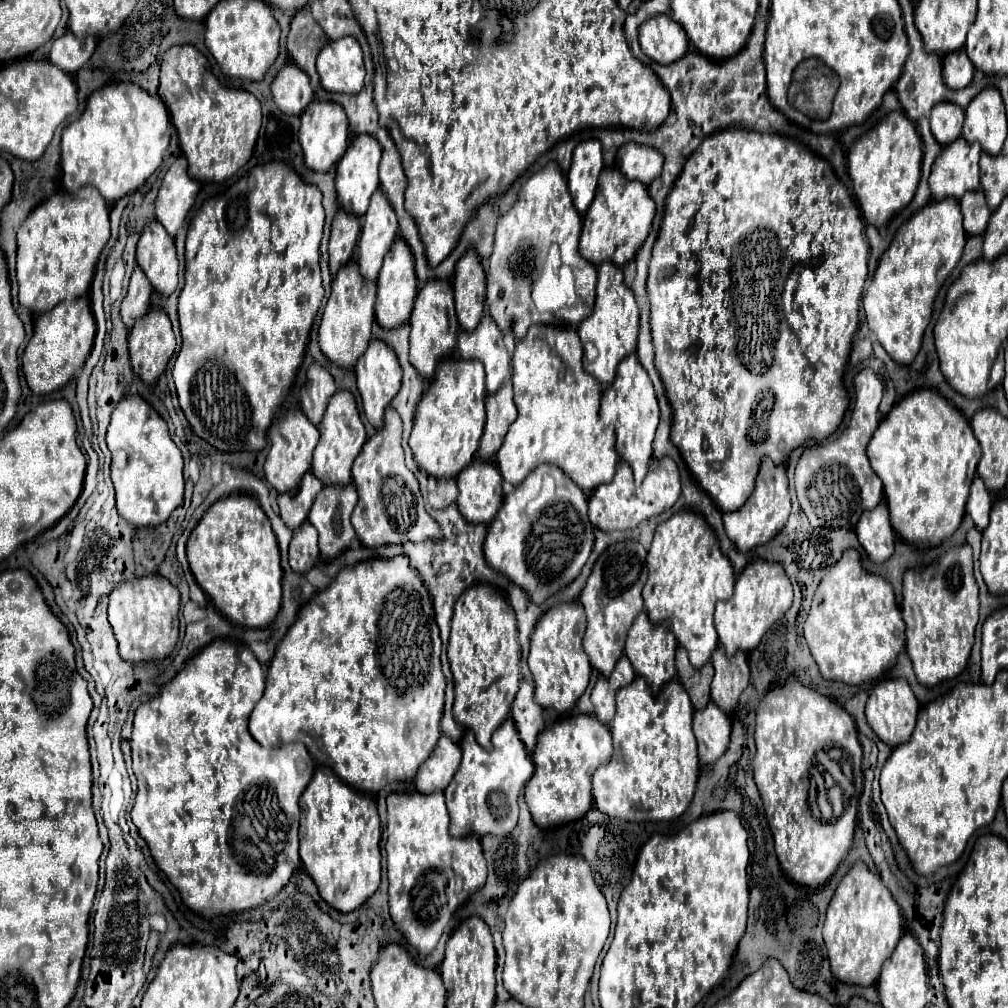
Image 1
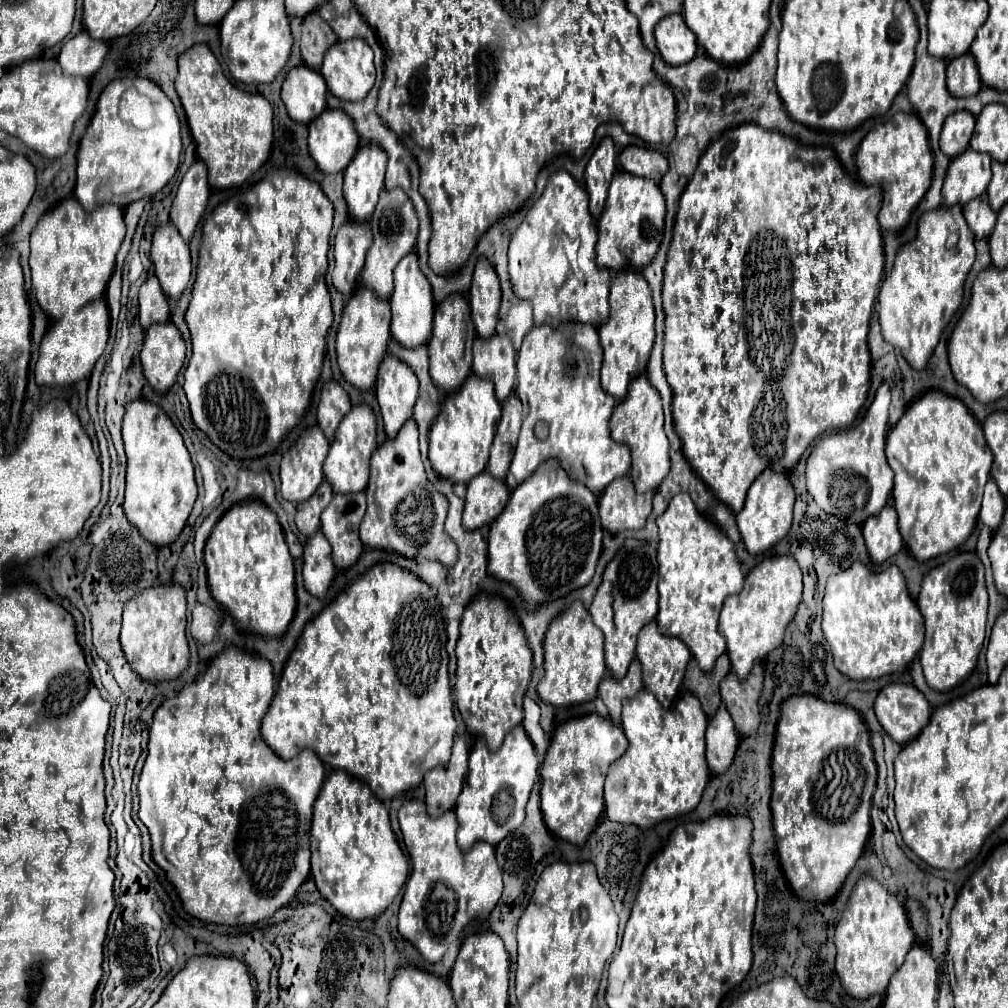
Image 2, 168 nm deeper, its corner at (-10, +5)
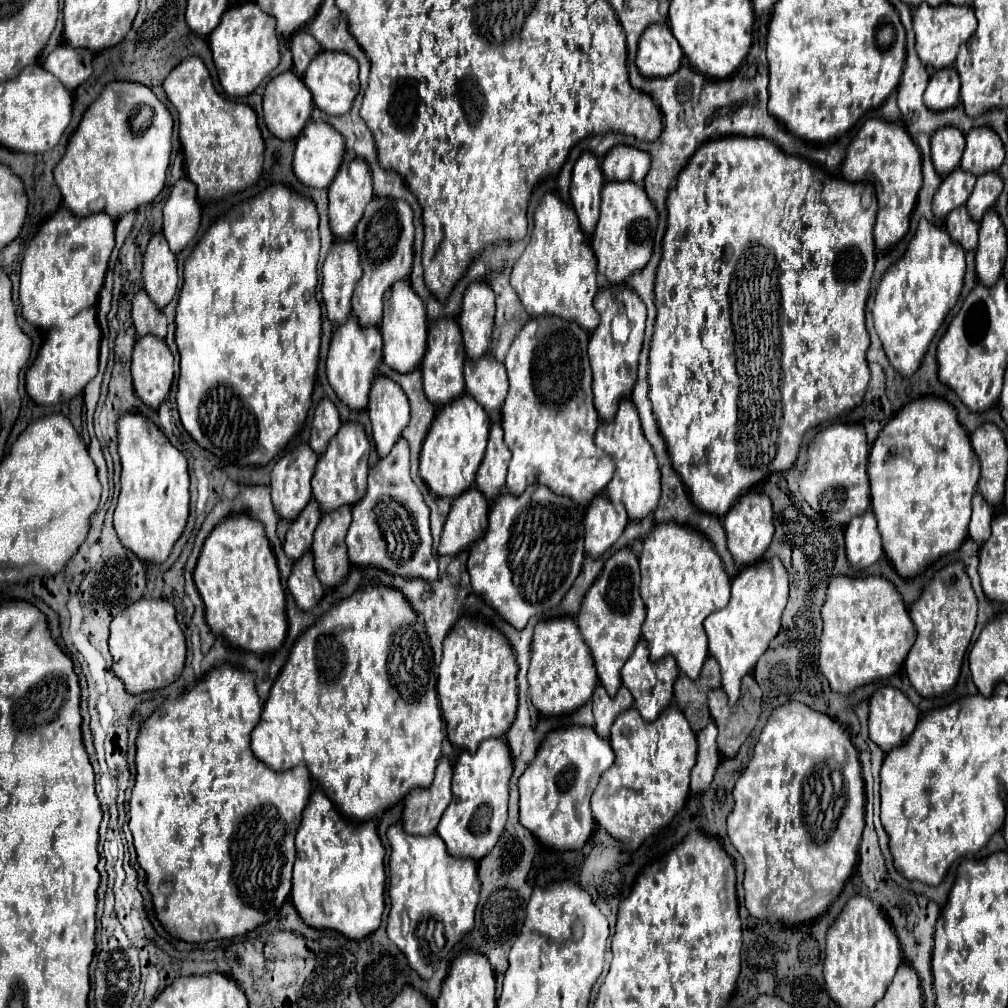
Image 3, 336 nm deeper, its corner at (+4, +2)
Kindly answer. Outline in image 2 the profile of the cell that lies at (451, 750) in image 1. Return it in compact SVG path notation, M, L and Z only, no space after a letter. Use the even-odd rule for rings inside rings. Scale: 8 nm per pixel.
M461 735L455 737L453 755L447 765L437 765L429 773L425 773L423 785L427 791L427 811L437 817L455 807L455 801L461 793L463 779L467 775L467 757L469 749Z

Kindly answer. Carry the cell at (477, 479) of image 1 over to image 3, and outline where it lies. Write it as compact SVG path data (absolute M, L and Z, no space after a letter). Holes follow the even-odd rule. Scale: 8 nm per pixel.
M469 488L467 492L463 492L451 504L451 512L447 514L437 554L455 556L481 540L481 536L485 534L487 514L489 504L477 488Z

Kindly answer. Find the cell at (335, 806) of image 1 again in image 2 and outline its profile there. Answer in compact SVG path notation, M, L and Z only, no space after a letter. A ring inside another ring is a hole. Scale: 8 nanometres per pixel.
M343 769L331 771L313 807L311 877L321 895L349 919L375 919L407 881L407 859L389 825L387 807Z

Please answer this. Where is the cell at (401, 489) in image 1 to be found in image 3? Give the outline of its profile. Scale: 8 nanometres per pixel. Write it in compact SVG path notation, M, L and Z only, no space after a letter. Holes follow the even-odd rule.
M399 438L393 450L369 470L369 488L361 502L353 506L353 522L345 538L349 562L355 566L375 566L393 576L437 580L437 560L431 552L429 508L409 474L409 444Z

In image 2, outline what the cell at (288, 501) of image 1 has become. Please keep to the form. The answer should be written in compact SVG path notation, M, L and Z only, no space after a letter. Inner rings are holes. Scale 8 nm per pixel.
M323 481L315 495L311 495L307 501L299 503L297 505L297 515L295 515L295 525L299 529L301 535L309 537L311 533L315 533L319 529L319 517L321 517L321 511L329 505L333 497L333 489L327 481Z

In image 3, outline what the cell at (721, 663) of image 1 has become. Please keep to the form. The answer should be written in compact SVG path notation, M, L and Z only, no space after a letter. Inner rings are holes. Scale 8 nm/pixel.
M751 674L743 678L741 698L735 706L727 704L727 694L719 690L709 692L711 718L719 728L719 748L727 758L735 758L741 744L747 740L757 724L761 712L761 688Z

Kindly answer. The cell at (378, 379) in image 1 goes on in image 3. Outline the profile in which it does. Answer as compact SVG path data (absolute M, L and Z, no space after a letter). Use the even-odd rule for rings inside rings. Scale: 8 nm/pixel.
M377 376L369 394L369 418L379 458L385 458L409 424L409 400L399 384Z

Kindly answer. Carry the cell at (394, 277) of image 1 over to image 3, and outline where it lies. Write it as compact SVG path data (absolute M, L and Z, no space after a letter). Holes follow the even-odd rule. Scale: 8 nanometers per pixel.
M399 280L387 292L385 314L379 330L383 334L383 360L389 368L397 372L411 372L413 368L419 368L427 348L427 314L423 300L417 292L413 292L407 280Z

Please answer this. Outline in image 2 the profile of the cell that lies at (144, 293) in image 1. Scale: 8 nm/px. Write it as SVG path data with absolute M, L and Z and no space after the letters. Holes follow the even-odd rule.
M155 275L149 277L139 289L139 321L143 329L151 323L169 321L169 305Z

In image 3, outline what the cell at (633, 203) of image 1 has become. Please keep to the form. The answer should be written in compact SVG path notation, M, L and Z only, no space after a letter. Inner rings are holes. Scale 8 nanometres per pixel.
M607 182L601 192L601 216L591 238L591 248L599 262L599 274L611 284L625 282L633 272L641 270L651 254L657 232L657 210L647 198L645 188L633 182Z

